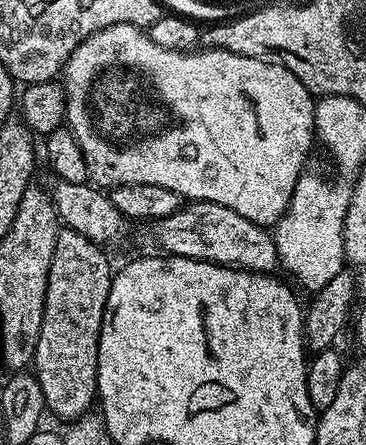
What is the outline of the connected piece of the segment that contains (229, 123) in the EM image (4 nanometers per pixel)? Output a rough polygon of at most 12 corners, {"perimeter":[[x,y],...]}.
{"perimeter":[[106,26],[64,64],[89,181],[274,226],[314,96]]}

